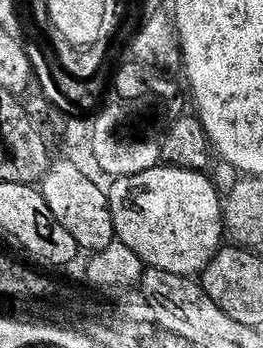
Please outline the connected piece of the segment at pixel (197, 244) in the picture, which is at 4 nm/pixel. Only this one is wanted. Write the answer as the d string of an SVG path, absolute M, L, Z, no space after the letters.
M155 164L151 169L145 170L139 176L132 177L131 190L135 193L135 201L125 206L121 214L114 221L114 233L117 238L129 248L134 248L136 255L159 256L163 264L171 264L171 268L198 268L199 262L207 264L207 257L214 259L216 241L220 226L218 220L218 207L215 205L215 192L211 192L211 184L207 181L211 178L206 171L194 172L194 167L161 166Z

